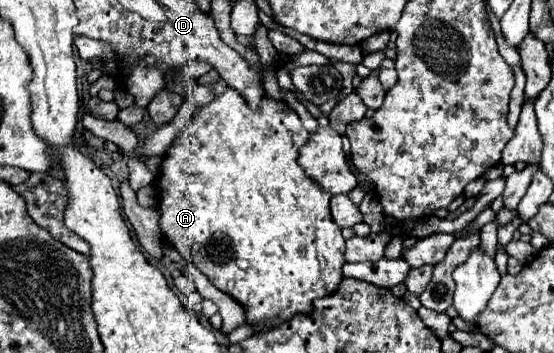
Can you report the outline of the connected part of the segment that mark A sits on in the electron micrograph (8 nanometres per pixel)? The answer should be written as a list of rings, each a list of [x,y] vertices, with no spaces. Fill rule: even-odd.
[[[226,87],[224,93],[216,95],[208,105],[200,107],[196,111],[196,115],[190,119],[190,123],[176,135],[174,143],[168,147],[168,151],[160,163],[158,177],[154,179],[156,201],[158,201],[156,207],[160,211],[160,223],[158,223],[160,237],[166,239],[186,261],[196,265],[196,269],[200,269],[212,281],[214,287],[218,287],[220,291],[224,291],[224,293],[232,295],[236,301],[240,301],[246,307],[248,323],[260,323],[260,321],[282,323],[298,313],[310,313],[314,309],[312,301],[318,297],[326,297],[328,293],[334,293],[336,285],[340,285],[340,281],[342,281],[342,265],[346,263],[344,261],[344,237],[340,233],[340,227],[330,217],[330,195],[324,193],[298,165],[298,149],[308,141],[308,137],[310,137],[310,133],[302,127],[300,117],[286,101],[272,99],[264,93],[258,107],[254,109],[246,103],[246,99],[242,97],[242,93],[238,93],[238,89]]]

